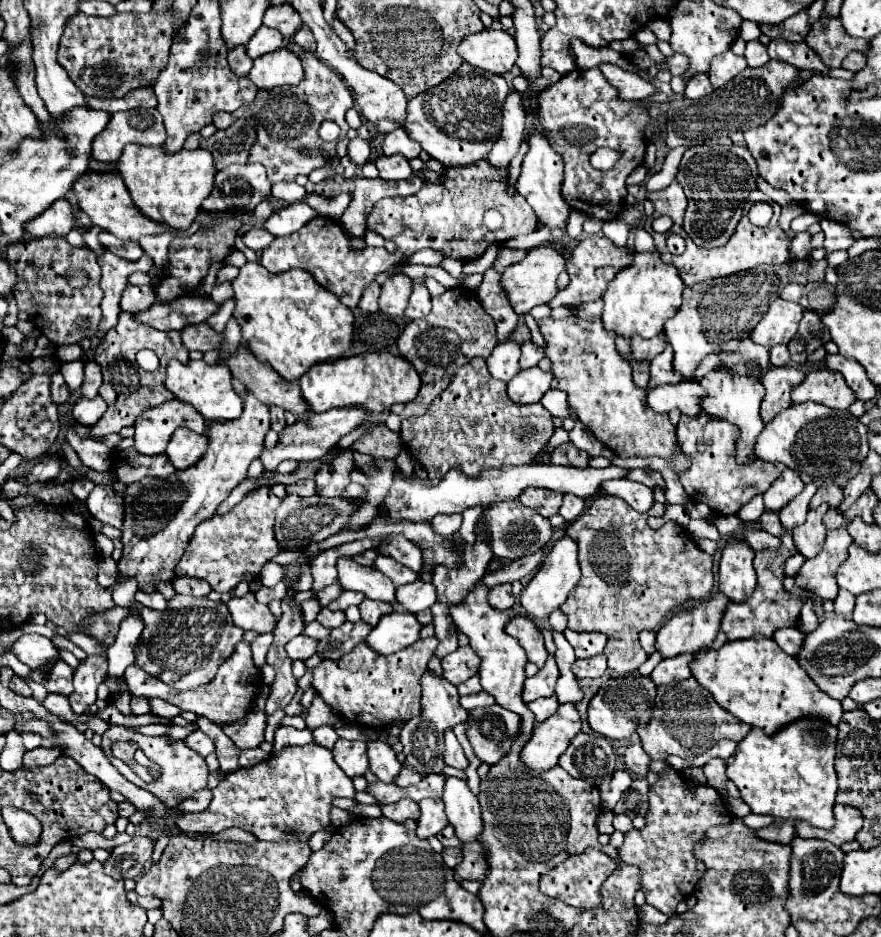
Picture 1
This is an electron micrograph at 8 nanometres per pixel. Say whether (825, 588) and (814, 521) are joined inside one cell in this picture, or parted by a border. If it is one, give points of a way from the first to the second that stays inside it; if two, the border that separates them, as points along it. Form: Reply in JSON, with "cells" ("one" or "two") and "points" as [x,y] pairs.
{"cells":"two","points":[[806,560],[814,559],[823,550],[827,530]]}

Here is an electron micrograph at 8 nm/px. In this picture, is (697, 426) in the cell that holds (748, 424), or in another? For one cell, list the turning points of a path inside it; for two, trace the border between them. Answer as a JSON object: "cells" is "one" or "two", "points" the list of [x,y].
{"cells":"two","points":[[700,408],[703,408],[714,418],[723,418],[725,421],[732,423],[732,426],[739,427],[740,439],[736,440],[736,453]]}

